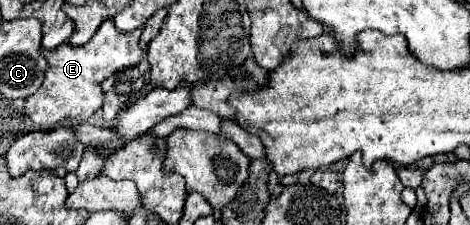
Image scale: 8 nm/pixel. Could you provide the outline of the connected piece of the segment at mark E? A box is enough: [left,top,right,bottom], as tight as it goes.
[25,18,147,130]

